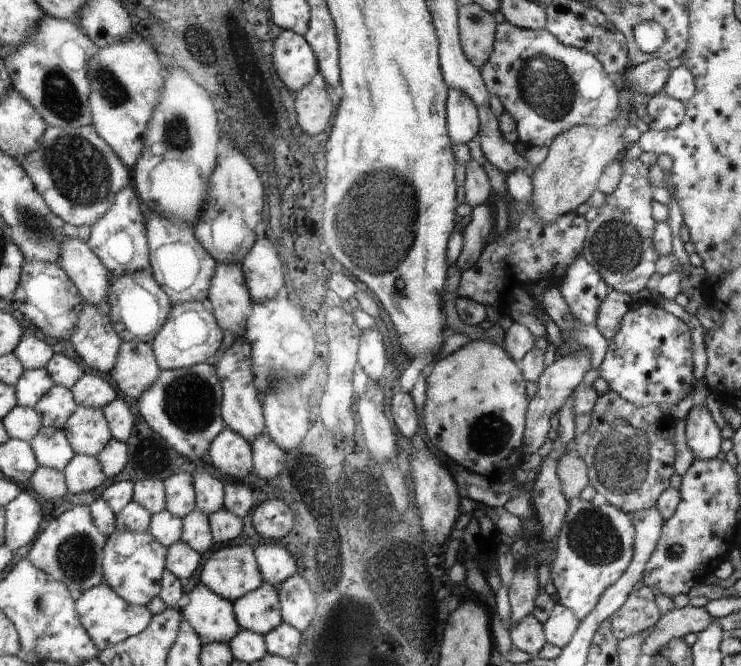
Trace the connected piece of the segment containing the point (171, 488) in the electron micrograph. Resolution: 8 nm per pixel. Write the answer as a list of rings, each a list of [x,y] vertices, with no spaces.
[[[193,473],[174,474],[164,480],[165,505],[168,512],[183,519],[197,508]]]

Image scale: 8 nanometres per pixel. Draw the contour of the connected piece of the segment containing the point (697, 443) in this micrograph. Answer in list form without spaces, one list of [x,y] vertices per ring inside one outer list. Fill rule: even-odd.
[[[693,406],[686,416],[686,442],[700,460],[716,458],[723,438],[721,428],[704,406]]]

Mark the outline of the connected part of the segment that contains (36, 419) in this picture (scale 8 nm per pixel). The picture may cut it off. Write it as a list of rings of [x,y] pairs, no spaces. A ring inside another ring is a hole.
[[[18,405],[4,420],[5,428],[12,439],[22,439],[30,442],[41,430],[40,414],[27,406]]]

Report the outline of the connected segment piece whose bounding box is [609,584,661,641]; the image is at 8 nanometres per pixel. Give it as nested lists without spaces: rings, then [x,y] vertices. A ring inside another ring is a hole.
[[[640,584],[630,592],[626,602],[609,618],[617,641],[653,628],[661,617],[653,590]]]

